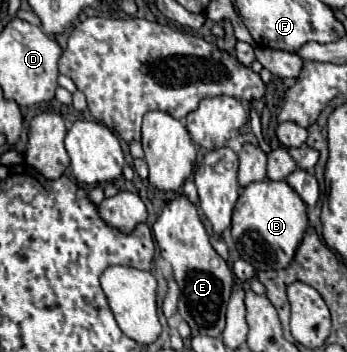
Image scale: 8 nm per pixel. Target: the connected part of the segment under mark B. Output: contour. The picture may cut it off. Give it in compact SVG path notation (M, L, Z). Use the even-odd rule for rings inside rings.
M261 180L245 186L233 210L231 234L237 252L255 270L277 270L291 262L307 228L307 206L285 180Z

